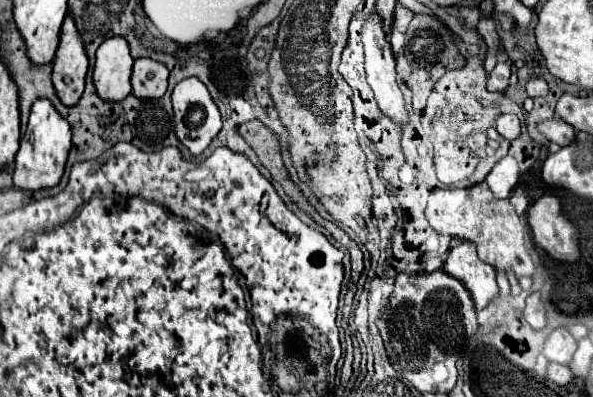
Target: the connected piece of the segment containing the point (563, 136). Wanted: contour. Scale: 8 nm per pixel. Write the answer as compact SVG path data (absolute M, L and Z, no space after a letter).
M548 119L538 123L538 131L552 143L564 147L574 139L574 127L562 119Z

